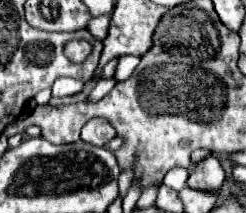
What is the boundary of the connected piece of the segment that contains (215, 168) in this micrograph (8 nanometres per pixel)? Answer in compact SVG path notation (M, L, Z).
M208 156L206 160L190 168L188 186L194 190L218 192L222 188L222 182L224 182L224 170L214 156Z

